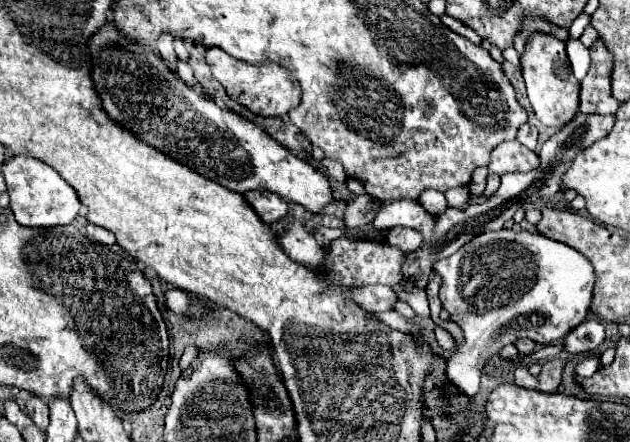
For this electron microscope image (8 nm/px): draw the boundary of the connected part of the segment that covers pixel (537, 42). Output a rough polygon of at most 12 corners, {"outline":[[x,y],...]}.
{"outline":[[527,39],[521,73],[537,119],[565,127],[579,81],[565,41]]}

